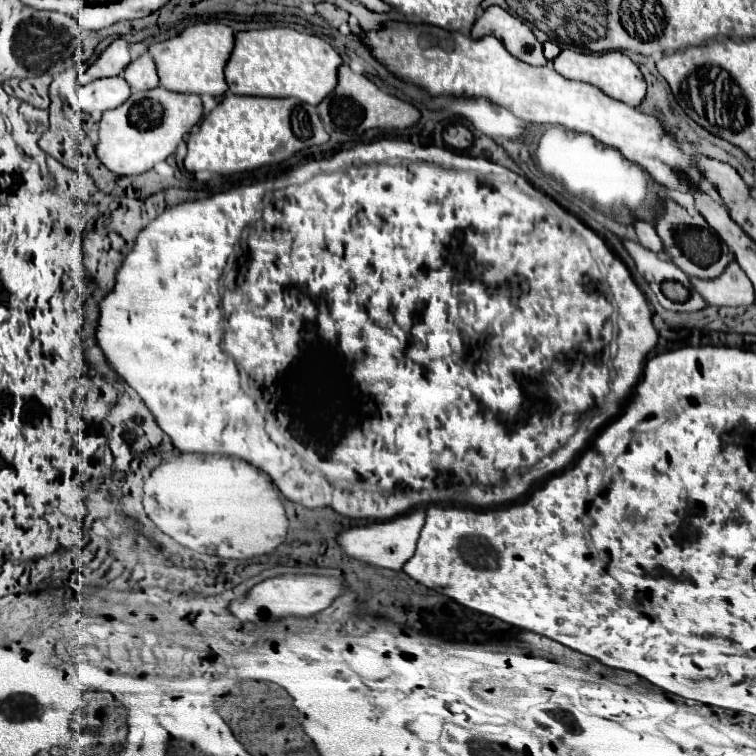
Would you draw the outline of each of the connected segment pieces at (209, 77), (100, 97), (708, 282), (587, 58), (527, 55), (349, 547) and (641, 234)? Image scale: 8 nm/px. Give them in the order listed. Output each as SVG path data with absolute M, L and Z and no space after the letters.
M198 23L198 25L186 27L174 39L152 43L148 51L156 63L160 87L166 87L168 91L178 91L178 93L196 93L196 95L206 93L212 97L220 97L228 89L224 81L224 65L230 57L232 47L234 47L234 31L228 25Z
M108 77L78 87L78 105L82 113L100 115L108 109L116 109L130 97L130 87L122 77Z
M732 261L716 279L690 277L690 287L710 305L750 305L754 303L754 287L736 261Z
M562 49L562 53L552 61L554 69L566 77L566 79L574 79L574 81L584 81L584 83L592 83L596 85L600 91L604 91L606 95L634 105L638 107L638 103L644 99L646 95L646 81L638 69L636 63L632 63L632 59L624 53L604 53L604 55L584 55L584 53L576 53L572 49Z
M490 7L472 27L472 37L482 39L486 35L494 35L504 43L508 53L516 59L522 59L528 65L546 65L546 57L542 53L542 43L534 37L526 23L518 17L510 15L502 7Z
M418 509L418 511L399 515L386 521L376 521L376 523L366 523L366 525L348 525L336 533L336 543L352 559L358 559L374 567L400 571L406 559L410 559L410 553L414 553L416 539L418 539L422 525L424 525L424 511Z
M636 219L634 221L634 231L636 231L636 237L638 237L638 243L640 245L644 245L646 249L650 249L654 253L660 253L662 251L662 241L658 239L652 223L646 223L646 221Z

